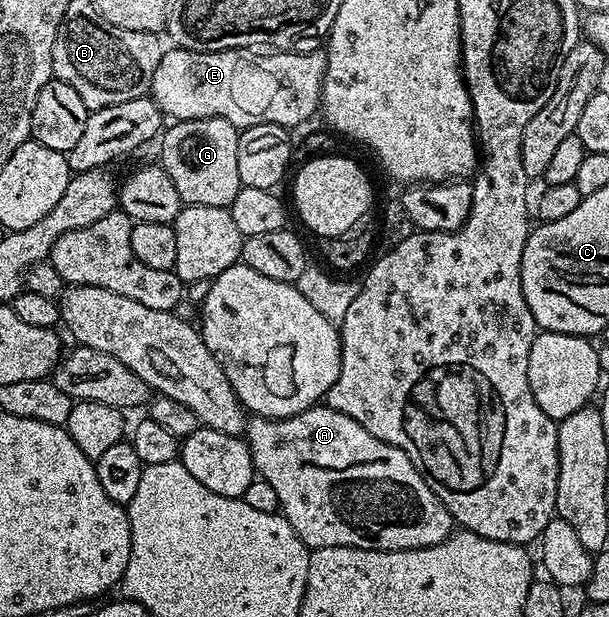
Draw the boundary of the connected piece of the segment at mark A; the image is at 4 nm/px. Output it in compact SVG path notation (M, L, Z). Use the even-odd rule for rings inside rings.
M317 405L294 417L285 419L249 418L246 423L246 442L256 466L257 476L270 481L274 493L278 496L279 514L283 515L284 520L292 526L294 533L298 533L298 537L309 549L318 547L357 547L375 551L422 549L430 545L438 545L443 539L447 539L454 530L452 514L442 505L442 501L438 501L438 497L430 489L430 485L426 485L426 481L422 481L422 477L418 473L418 469L414 469L410 457L406 457L406 453L402 453L402 449L398 449L394 445L374 437L374 433L362 429L362 425L358 425L358 421L354 421L354 417L346 417L346 413L338 413L333 407Z

